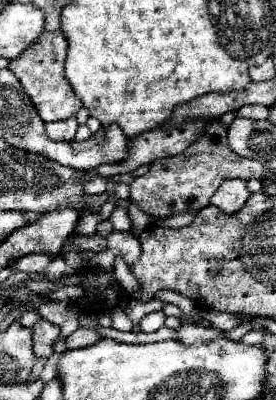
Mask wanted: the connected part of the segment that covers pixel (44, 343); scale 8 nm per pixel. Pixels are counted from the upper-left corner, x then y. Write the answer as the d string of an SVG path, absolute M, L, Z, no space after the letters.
M39 318L33 326L33 350L37 358L49 358L53 354L53 342L59 338L61 328Z

